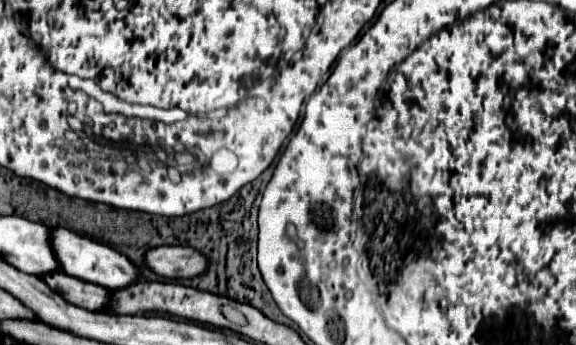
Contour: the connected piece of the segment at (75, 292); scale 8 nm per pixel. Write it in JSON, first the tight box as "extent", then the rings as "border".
{"extent":[41,270,109,312],"border":[[[61,270],[43,274],[41,280],[45,284],[49,284],[49,288],[57,294],[61,294],[67,302],[79,306],[79,308],[87,308],[87,310],[97,310],[101,312],[107,304],[109,298],[109,290],[101,288],[97,284],[91,282],[83,282],[79,278],[73,278]]]}

